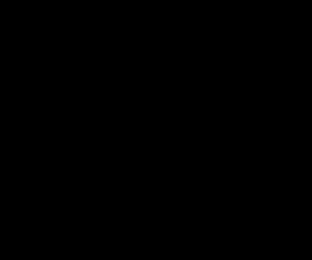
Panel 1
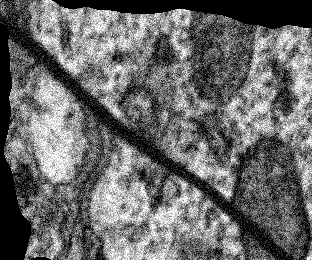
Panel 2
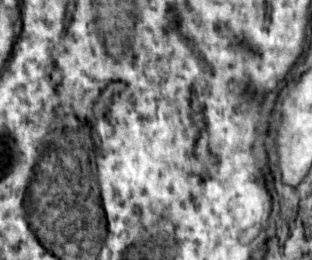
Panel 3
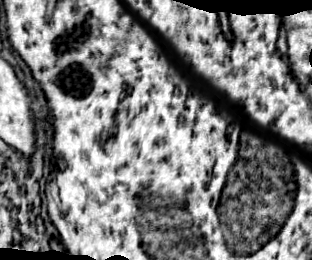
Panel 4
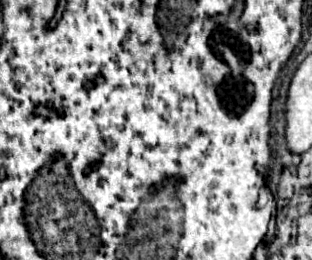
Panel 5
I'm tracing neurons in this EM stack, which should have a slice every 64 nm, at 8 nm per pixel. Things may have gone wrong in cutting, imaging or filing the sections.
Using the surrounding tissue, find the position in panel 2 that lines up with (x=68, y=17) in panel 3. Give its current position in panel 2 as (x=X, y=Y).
(x=270, y=47)

